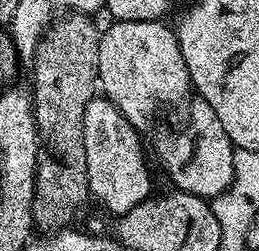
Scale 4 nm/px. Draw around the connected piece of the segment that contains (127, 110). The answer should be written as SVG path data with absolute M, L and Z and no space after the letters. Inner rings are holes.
M119 21L101 33L99 43L98 77L99 89L102 94L116 107L133 128L141 131L144 125L149 125L156 115L157 109L164 105L177 105L188 93L191 93L191 82L187 63L183 59L183 51L177 42L177 34L172 28L160 21Z

